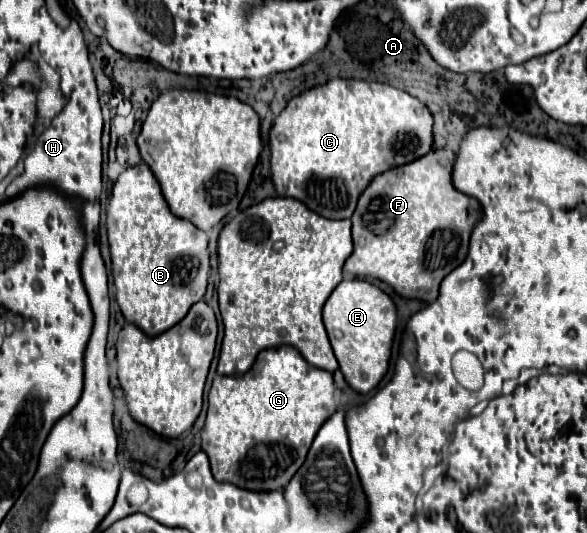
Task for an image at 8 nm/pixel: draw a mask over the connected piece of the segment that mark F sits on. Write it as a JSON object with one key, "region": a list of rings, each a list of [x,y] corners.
{"region":[[[441,148],[375,176],[351,216],[355,246],[343,270],[387,282],[403,298],[433,302],[441,280],[467,258],[469,236],[481,216],[479,202],[453,188],[453,162],[455,152]]]}

